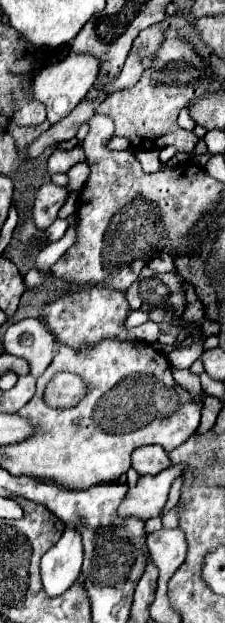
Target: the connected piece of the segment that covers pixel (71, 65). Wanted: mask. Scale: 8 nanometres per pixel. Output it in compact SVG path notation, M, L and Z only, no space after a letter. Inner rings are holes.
M68 53L62 61L40 69L38 77L34 79L34 95L36 99L40 99L46 105L48 121L58 123L60 119L64 119L86 97L86 93L98 79L98 73L100 73L98 59L88 53L78 53L78 55Z

